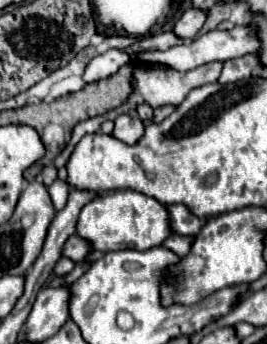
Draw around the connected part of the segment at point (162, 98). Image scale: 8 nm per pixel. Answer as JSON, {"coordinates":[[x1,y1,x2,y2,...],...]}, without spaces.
{"coordinates":[[131,61,131,87,133,87,133,93,143,97,143,101,151,109,157,109,157,107,163,107,163,105,179,105,191,89,207,85,207,83,215,83,221,75,221,67,223,67,223,63,215,61,215,63,195,67,191,71,179,73,179,71,169,69,169,67,161,67,161,65,153,67,151,63,145,63,145,61]]}

